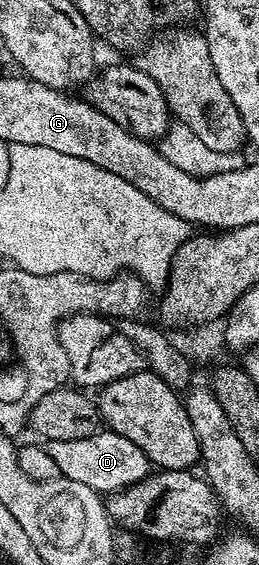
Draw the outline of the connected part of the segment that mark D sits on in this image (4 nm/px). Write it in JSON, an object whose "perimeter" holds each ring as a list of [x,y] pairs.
{"perimeter":[[[108,428],[98,429],[96,434],[83,436],[81,440],[48,440],[43,448],[47,456],[59,464],[62,478],[85,484],[101,496],[127,488],[151,472],[151,463],[143,448],[139,448],[139,444],[131,444],[127,436],[119,436]]]}

